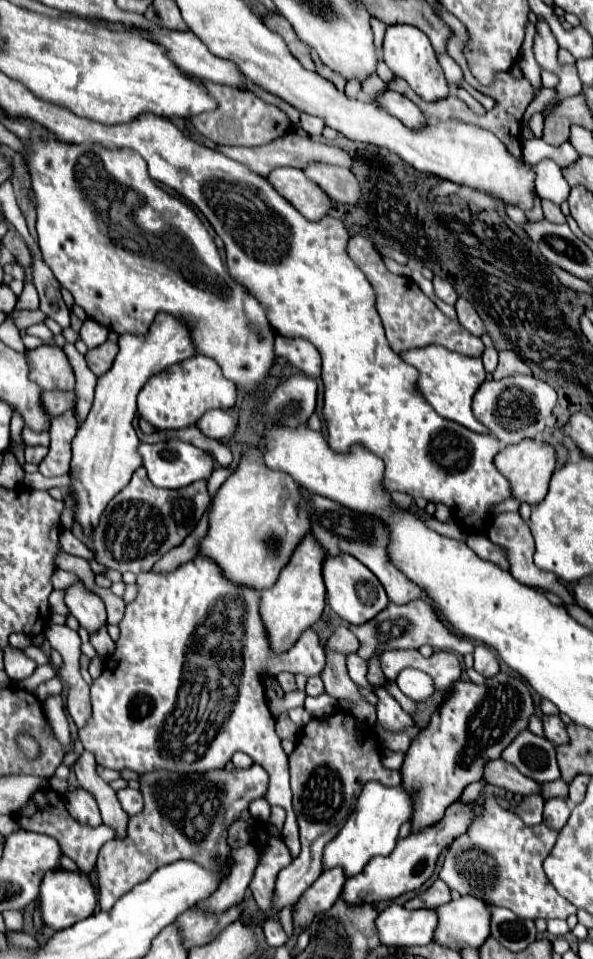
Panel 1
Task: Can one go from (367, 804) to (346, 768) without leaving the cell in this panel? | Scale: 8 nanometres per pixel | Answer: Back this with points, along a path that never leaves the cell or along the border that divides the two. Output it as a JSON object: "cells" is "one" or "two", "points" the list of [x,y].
{"cells":"two","points":[[339,832],[350,818],[353,806],[356,806],[358,797],[369,780],[376,780],[390,787],[398,786],[401,783]]}

